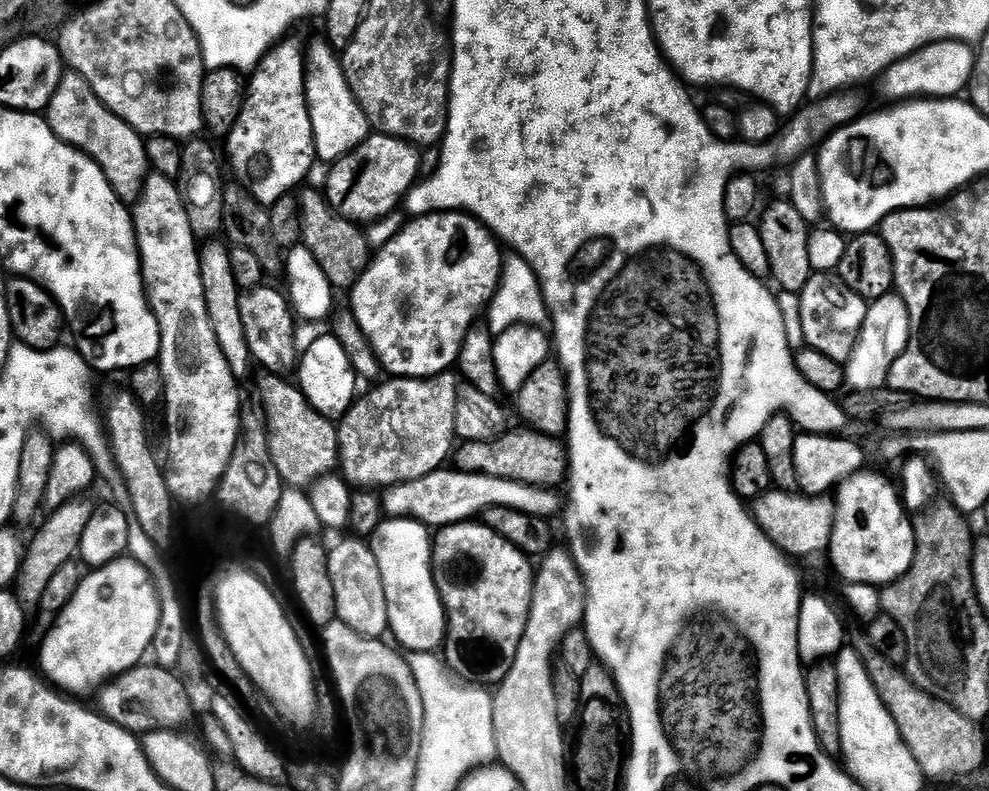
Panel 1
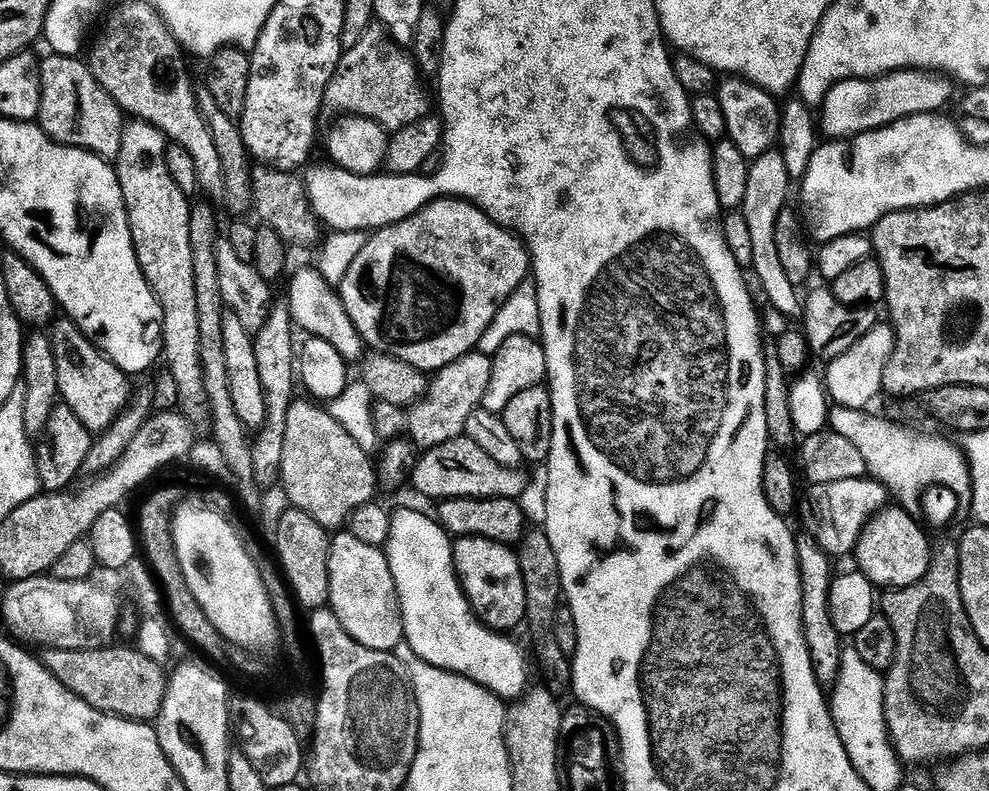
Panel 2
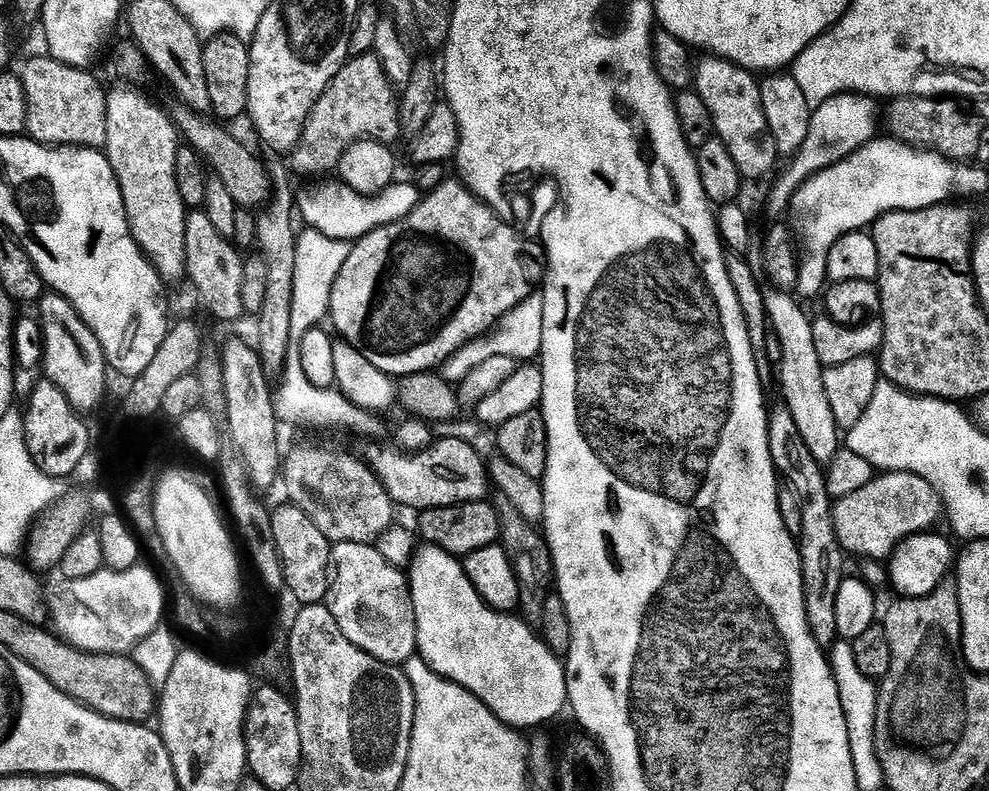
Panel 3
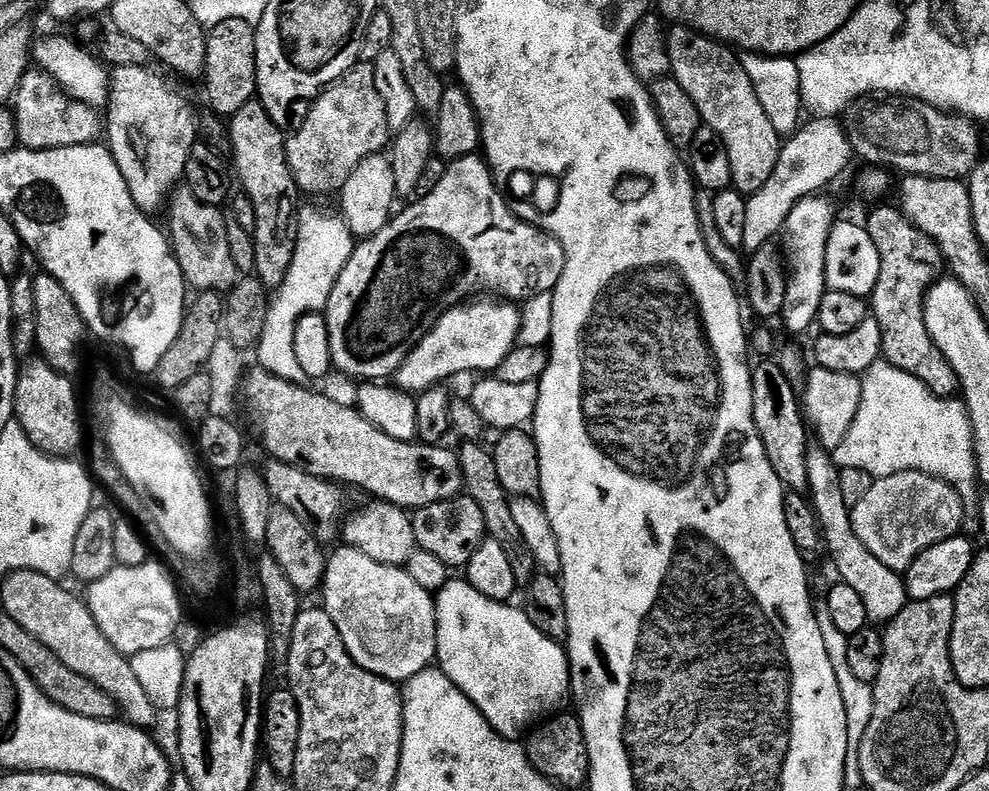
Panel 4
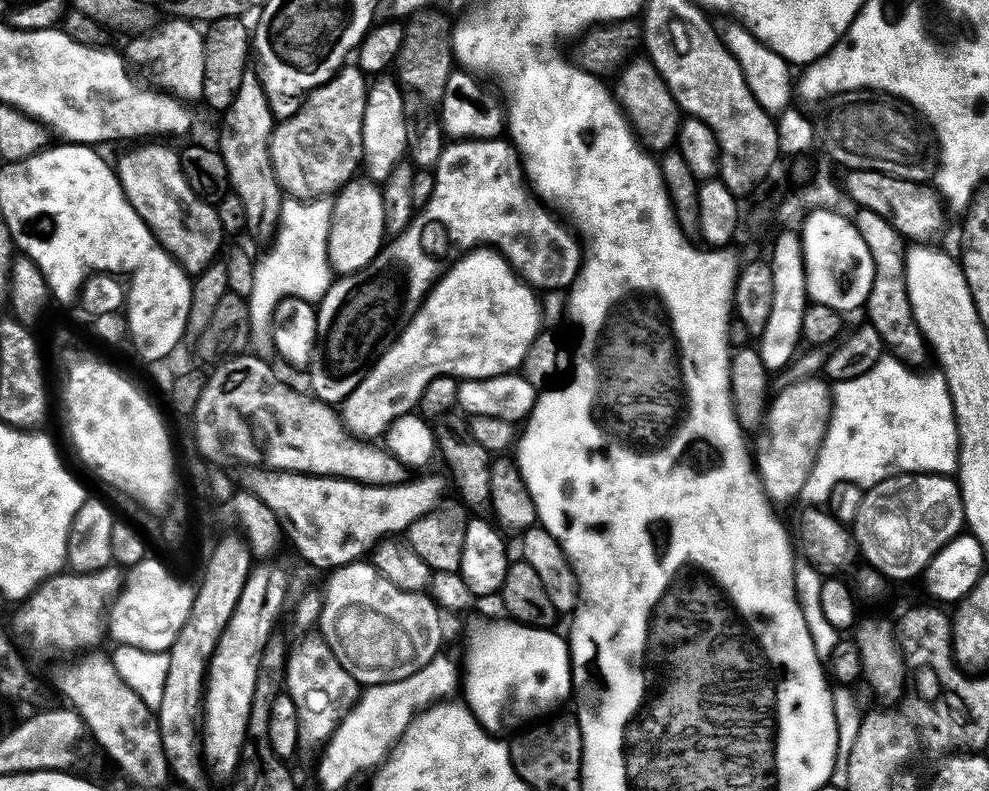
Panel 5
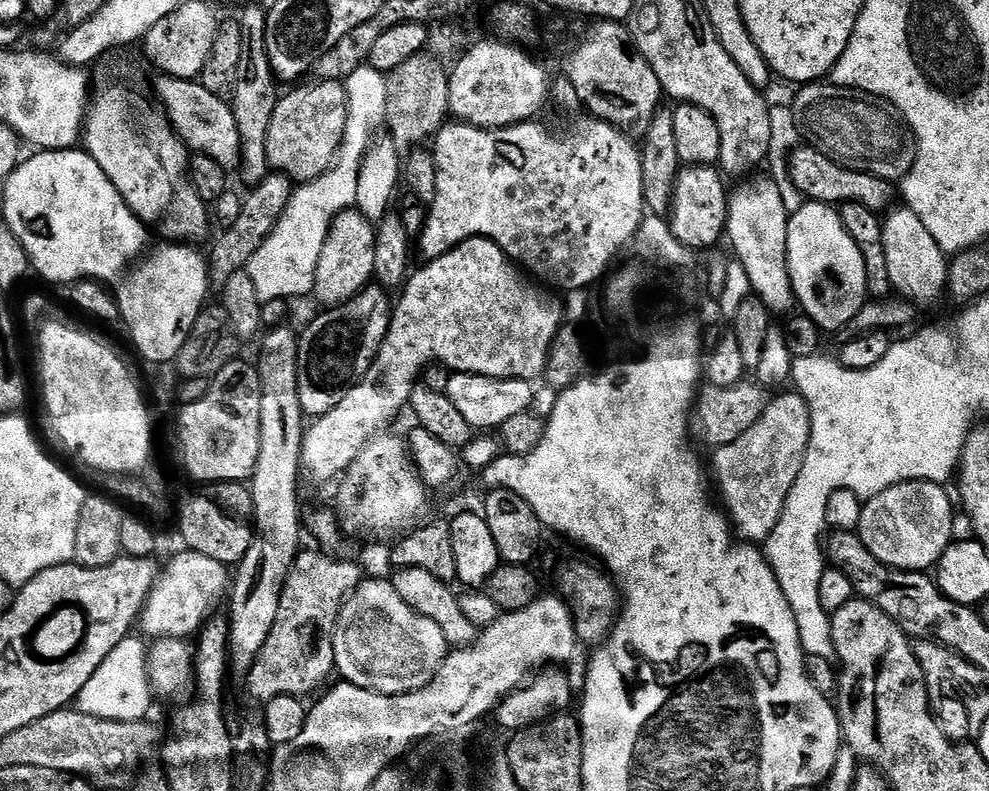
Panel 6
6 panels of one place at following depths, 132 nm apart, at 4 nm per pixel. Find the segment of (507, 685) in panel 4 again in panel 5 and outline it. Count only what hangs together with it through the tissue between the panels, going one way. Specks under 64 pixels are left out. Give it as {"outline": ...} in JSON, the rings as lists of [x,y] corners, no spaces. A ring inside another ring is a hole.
{"outline":[[[503,619],[474,625],[468,632],[468,653],[464,656],[464,664],[462,660],[462,692],[468,695],[466,703],[476,715],[476,721],[493,734],[512,731],[515,733],[533,722],[543,721],[559,709],[556,707],[567,696],[573,695],[572,653],[569,641],[565,637],[563,640],[558,634],[559,631],[527,628],[525,624]]]}

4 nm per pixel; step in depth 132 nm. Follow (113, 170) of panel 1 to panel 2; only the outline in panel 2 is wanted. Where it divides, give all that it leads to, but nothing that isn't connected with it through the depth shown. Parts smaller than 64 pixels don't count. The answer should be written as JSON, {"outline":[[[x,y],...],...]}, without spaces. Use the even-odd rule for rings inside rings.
{"outline":[[[48,54],[40,60],[42,100],[38,123],[57,144],[83,148],[101,161],[115,161],[120,152],[125,117],[110,94],[92,77],[88,65],[75,56]]]}

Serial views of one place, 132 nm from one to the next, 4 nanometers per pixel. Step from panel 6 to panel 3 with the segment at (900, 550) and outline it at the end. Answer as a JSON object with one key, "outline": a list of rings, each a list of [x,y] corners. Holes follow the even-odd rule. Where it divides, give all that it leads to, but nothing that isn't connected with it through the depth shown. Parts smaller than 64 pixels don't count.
{"outline":[[[889,472],[877,475],[862,490],[841,496],[835,501],[832,522],[835,524],[835,543],[856,556],[869,556],[872,560],[887,561],[901,541],[918,536],[942,516],[939,492],[913,472]]]}

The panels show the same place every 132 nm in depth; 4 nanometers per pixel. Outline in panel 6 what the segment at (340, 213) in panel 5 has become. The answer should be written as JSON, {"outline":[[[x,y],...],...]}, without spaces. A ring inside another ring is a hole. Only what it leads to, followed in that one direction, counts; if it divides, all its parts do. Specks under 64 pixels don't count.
{"outline":[[[349,210],[334,218],[328,231],[326,246],[322,246],[322,258],[318,258],[318,270],[312,287],[314,296],[324,306],[344,304],[363,288],[369,287],[374,276],[375,234],[374,224],[360,211]]]}

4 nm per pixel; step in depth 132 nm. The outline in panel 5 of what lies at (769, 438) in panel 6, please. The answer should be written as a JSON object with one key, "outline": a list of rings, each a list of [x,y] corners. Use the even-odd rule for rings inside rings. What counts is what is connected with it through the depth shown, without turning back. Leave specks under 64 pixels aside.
{"outline":[[[813,378],[781,387],[780,397],[770,404],[772,441],[758,452],[758,471],[768,491],[768,499],[777,505],[801,495],[816,465],[820,447],[828,434],[834,405],[833,389],[823,379]]]}

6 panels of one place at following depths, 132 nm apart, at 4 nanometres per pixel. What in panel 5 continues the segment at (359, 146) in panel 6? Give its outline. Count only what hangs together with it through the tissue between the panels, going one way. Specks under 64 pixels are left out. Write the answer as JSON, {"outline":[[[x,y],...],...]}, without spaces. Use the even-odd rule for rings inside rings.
{"outline":[[[285,199],[278,208],[278,231],[274,236],[272,249],[268,257],[257,263],[254,274],[254,290],[248,300],[248,309],[253,321],[271,325],[276,311],[283,300],[305,300],[316,304],[324,299],[334,283],[334,273],[328,243],[332,225],[333,201]]]}

